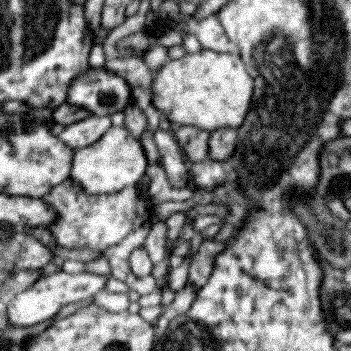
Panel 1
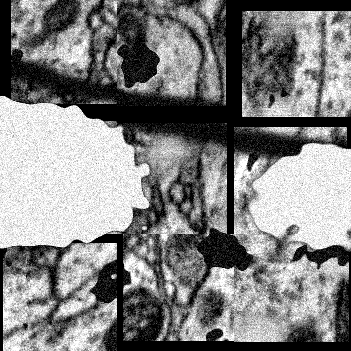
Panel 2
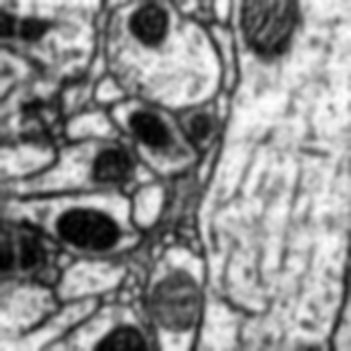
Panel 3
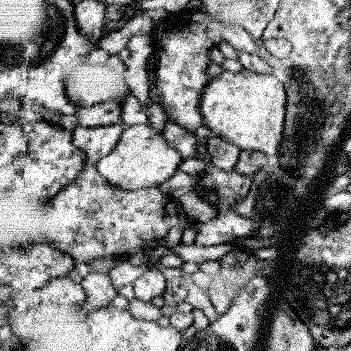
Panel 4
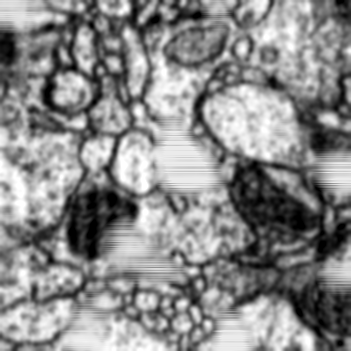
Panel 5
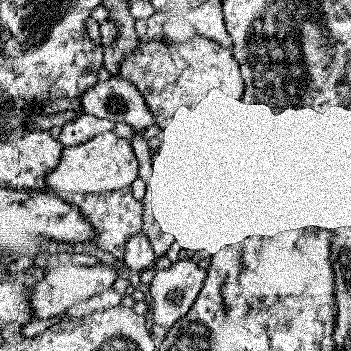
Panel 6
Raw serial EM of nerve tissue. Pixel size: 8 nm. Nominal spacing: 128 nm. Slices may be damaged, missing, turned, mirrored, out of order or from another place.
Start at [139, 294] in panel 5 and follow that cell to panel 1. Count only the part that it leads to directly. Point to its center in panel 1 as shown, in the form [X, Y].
[142, 267]

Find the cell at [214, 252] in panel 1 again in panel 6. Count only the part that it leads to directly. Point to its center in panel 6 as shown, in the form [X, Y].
[202, 258]

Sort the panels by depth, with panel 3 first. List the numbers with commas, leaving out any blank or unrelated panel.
3, 2, 6, 1, 4, 5

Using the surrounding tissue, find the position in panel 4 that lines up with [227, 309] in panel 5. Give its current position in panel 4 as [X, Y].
[239, 306]

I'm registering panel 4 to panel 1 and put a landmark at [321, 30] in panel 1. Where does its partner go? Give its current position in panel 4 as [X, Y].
[350, 42]

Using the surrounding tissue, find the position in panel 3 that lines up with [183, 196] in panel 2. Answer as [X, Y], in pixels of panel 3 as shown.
[186, 232]

